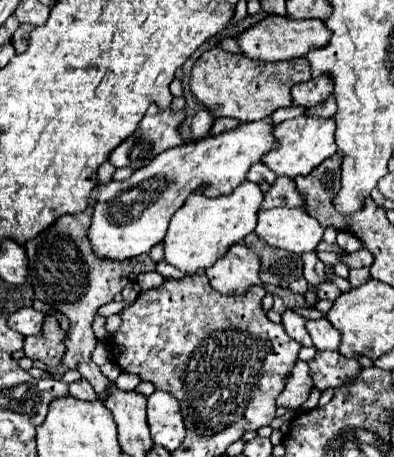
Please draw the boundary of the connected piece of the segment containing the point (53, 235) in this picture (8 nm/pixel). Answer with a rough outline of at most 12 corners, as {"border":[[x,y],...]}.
{"border":[[92,208],[26,244],[34,296],[70,318],[64,366],[104,402],[90,324],[148,260],[98,260]]}

